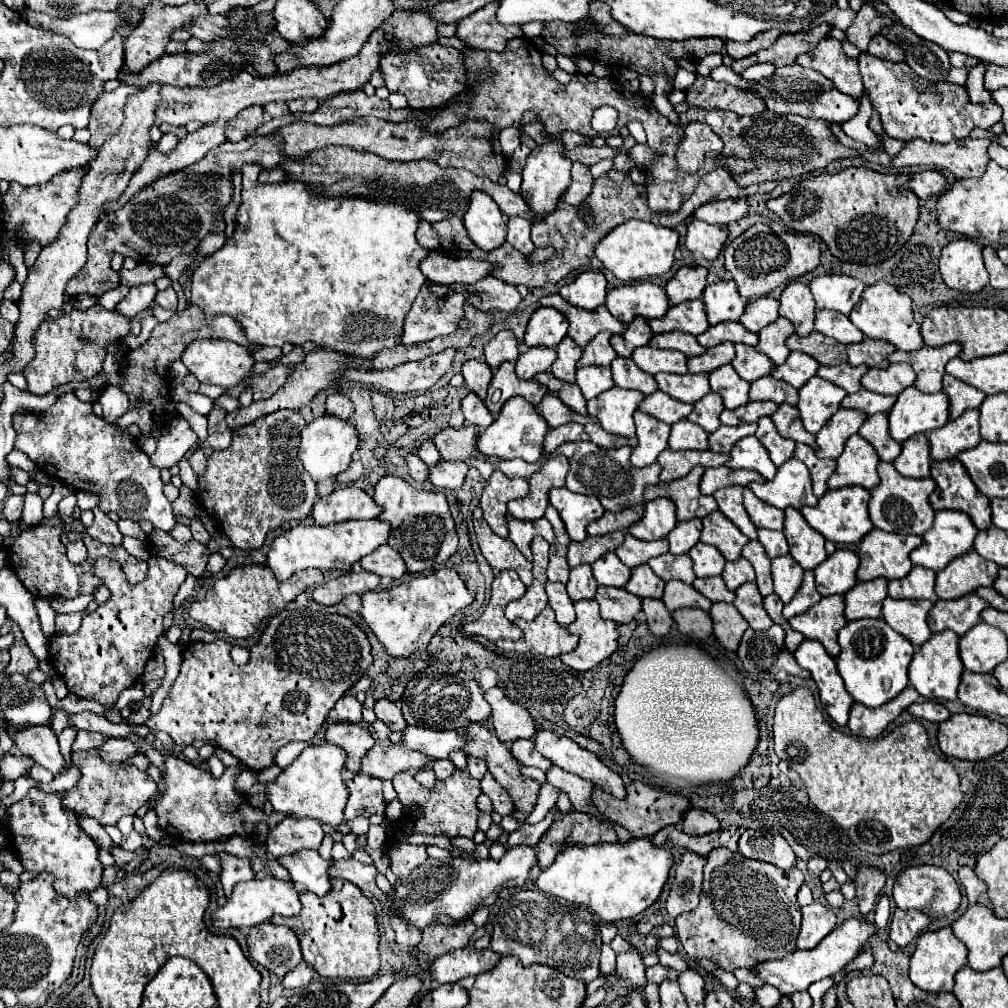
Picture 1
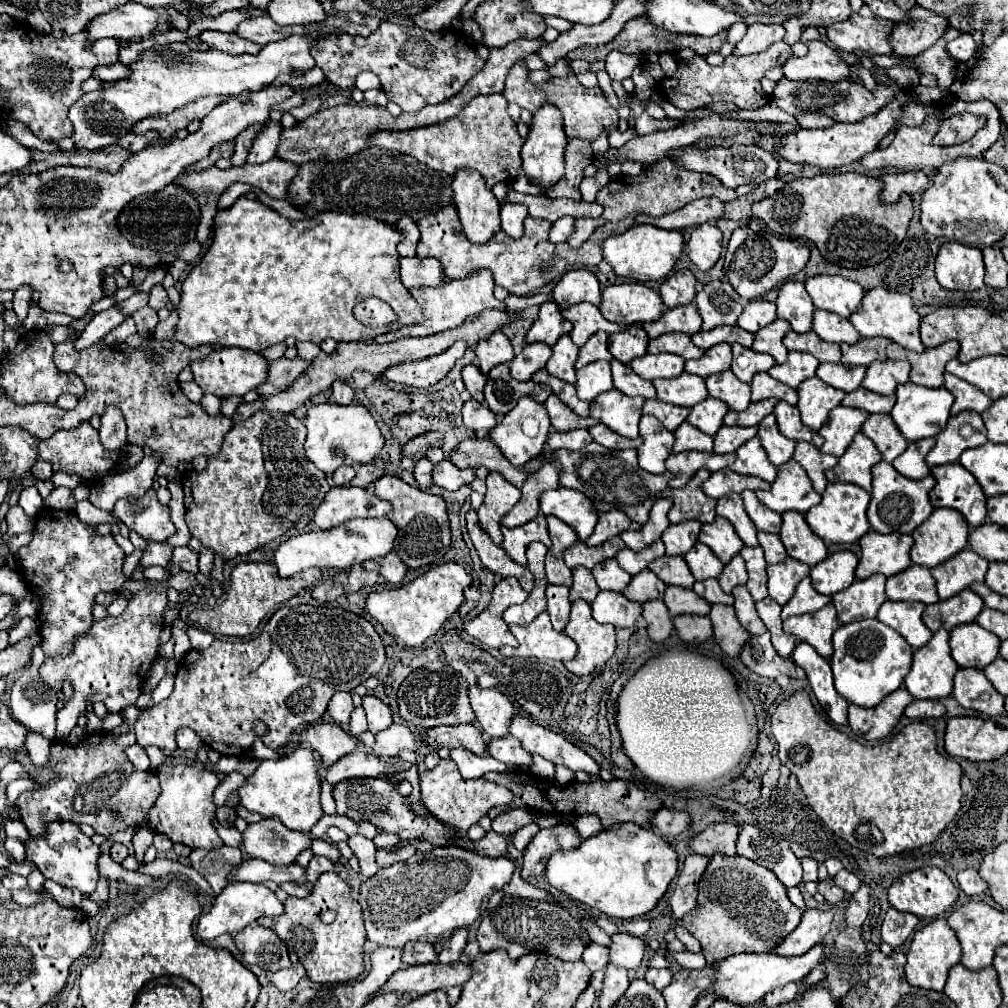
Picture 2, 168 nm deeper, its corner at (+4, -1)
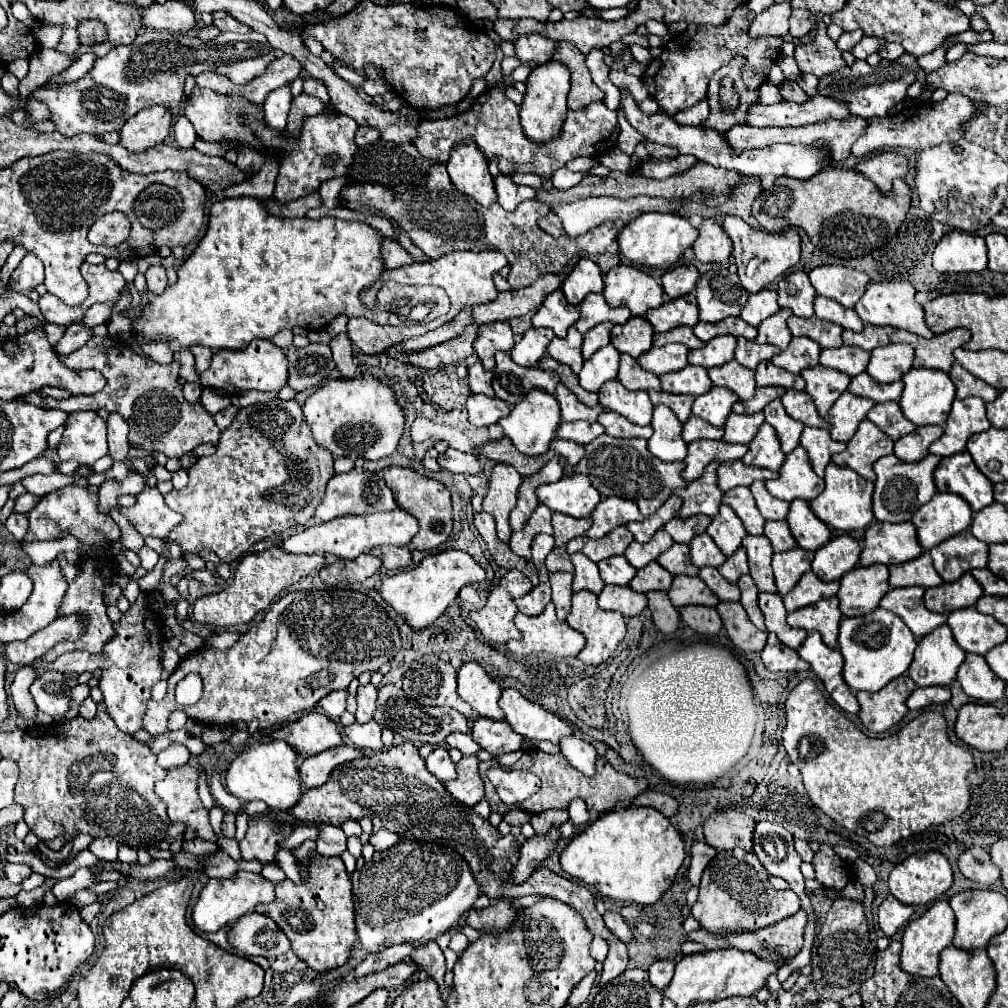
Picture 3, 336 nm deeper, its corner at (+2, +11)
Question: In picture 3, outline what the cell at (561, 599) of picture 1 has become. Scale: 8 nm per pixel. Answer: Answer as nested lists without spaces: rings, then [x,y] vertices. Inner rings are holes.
[[[554,572],[550,574],[552,584],[552,602],[556,606],[558,620],[566,620],[570,614],[570,598],[572,598],[572,574],[568,572]]]

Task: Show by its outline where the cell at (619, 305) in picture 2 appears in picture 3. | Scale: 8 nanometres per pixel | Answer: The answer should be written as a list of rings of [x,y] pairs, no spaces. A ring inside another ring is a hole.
[[[614,266],[604,280],[604,298],[610,306],[626,306],[632,316],[644,316],[646,310],[658,308],[664,302],[662,286],[634,266]]]

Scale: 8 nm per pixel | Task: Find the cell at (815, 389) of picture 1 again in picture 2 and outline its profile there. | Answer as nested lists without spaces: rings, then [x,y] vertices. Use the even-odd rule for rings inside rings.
[[[808,378],[798,386],[798,410],[804,426],[818,432],[826,422],[830,410],[842,402],[846,392],[828,386],[820,378]]]

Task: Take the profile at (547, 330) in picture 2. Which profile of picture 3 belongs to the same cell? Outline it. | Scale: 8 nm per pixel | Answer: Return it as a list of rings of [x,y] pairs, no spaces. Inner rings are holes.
[[[556,290],[552,294],[548,294],[542,302],[542,306],[538,308],[538,312],[532,316],[532,324],[536,328],[552,328],[554,334],[558,338],[566,336],[566,330],[576,324],[576,320],[580,318],[580,312],[576,306],[572,306],[562,290]]]

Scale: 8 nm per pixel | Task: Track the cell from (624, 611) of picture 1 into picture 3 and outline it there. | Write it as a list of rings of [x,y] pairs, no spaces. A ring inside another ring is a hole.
[[[604,586],[598,596],[598,606],[602,610],[614,610],[624,616],[638,616],[646,608],[646,596],[634,592],[630,586]]]

